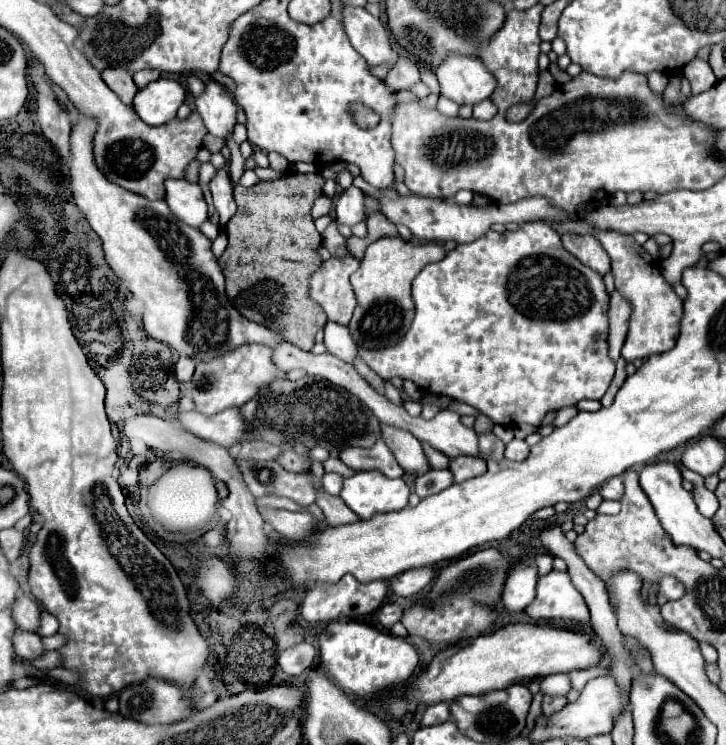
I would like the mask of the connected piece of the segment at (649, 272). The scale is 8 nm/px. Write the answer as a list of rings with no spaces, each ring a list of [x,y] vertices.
[[[562,223],[562,225],[552,225],[558,233],[570,231],[570,233],[590,233],[594,235],[606,253],[612,259],[612,271],[616,277],[616,289],[632,303],[632,317],[630,317],[630,329],[622,347],[622,357],[632,363],[636,359],[646,359],[656,353],[666,353],[676,345],[676,337],[680,331],[680,321],[682,321],[682,299],[674,293],[670,285],[666,285],[658,261],[650,257],[642,245],[634,241],[632,235],[616,233],[616,231],[600,231],[590,225],[582,223]]]

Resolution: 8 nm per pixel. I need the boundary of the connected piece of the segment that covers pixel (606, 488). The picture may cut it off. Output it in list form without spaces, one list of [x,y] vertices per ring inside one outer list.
[[[614,477],[614,479],[606,481],[606,485],[602,485],[602,487],[598,489],[598,493],[600,493],[604,499],[614,499],[614,501],[618,501],[618,499],[624,495],[622,477]]]

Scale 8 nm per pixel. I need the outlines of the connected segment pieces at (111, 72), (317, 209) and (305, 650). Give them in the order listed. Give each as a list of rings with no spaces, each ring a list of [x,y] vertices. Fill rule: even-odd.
[[[104,69],[102,79],[120,97],[120,101],[132,105],[132,97],[138,91],[138,87],[134,85],[132,75],[126,69]]]
[[[320,195],[320,197],[314,201],[314,205],[312,205],[312,217],[318,219],[320,215],[328,215],[330,205],[332,205],[332,199],[326,197],[326,195]]]
[[[298,643],[280,653],[278,665],[288,675],[300,675],[302,671],[306,671],[312,665],[314,653],[316,653],[316,649],[310,643]]]

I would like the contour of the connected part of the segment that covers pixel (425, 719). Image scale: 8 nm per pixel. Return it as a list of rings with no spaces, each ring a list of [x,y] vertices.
[[[438,703],[438,705],[430,705],[426,709],[426,713],[422,715],[420,727],[430,727],[430,725],[440,725],[444,721],[450,721],[450,709],[448,703]]]

